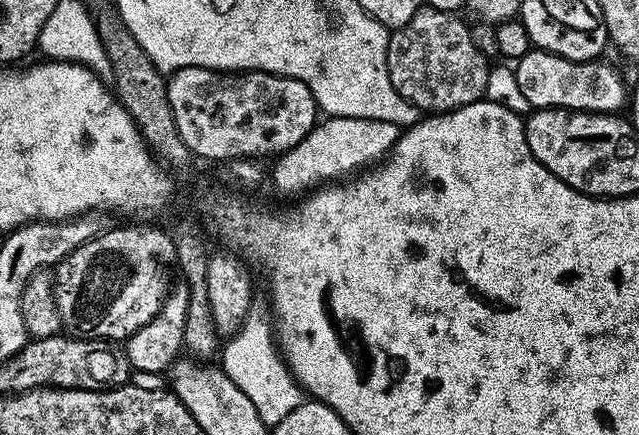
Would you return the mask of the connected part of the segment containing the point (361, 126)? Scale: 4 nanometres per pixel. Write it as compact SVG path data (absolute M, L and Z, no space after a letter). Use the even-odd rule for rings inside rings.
M326 116L292 149L277 157L274 184L286 196L298 198L327 182L353 177L386 159L400 135L399 125L376 122L376 118L340 118Z

